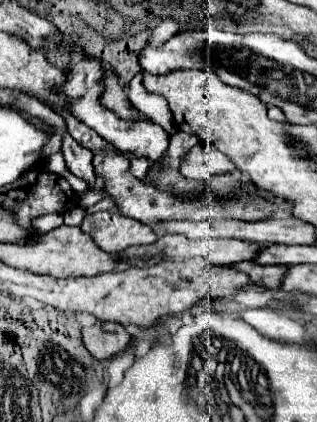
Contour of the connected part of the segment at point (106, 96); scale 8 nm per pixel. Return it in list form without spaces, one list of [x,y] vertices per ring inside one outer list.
[[[105,62],[105,90],[101,94],[101,100],[105,102],[105,108],[111,108],[115,114],[121,114],[121,118],[143,118],[141,114],[137,114],[137,110],[133,110],[129,98],[125,96],[125,92],[121,90],[121,84],[117,80],[117,76],[113,74],[113,70],[109,68],[109,64]]]

